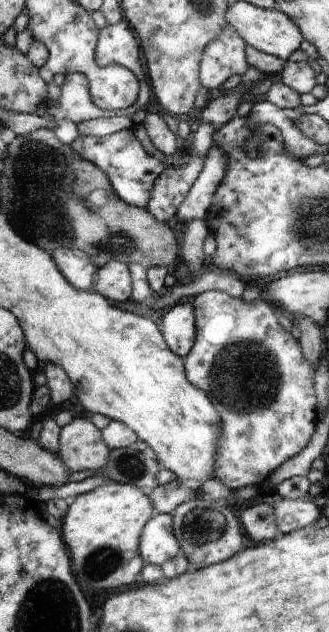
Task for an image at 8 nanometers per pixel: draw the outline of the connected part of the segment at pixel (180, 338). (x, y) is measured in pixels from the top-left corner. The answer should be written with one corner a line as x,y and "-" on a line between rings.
191,300
177,302
173,307
166,309
161,318
161,328
168,347
177,356
186,357
196,339
195,313

